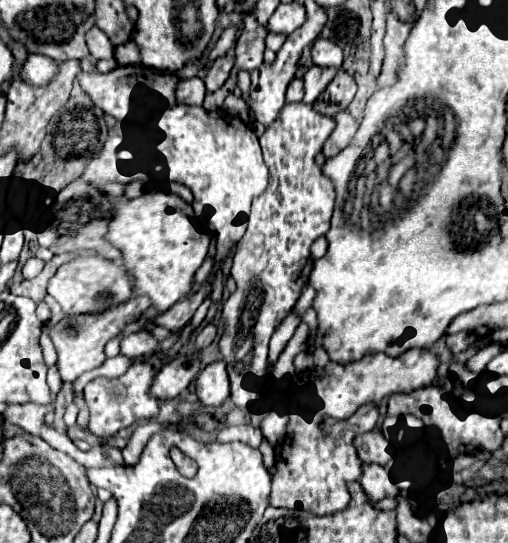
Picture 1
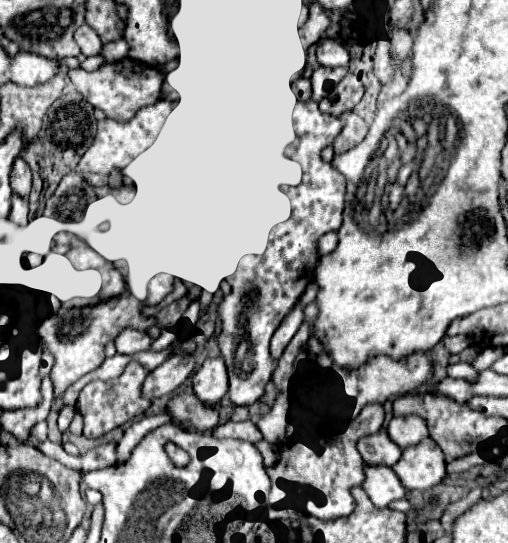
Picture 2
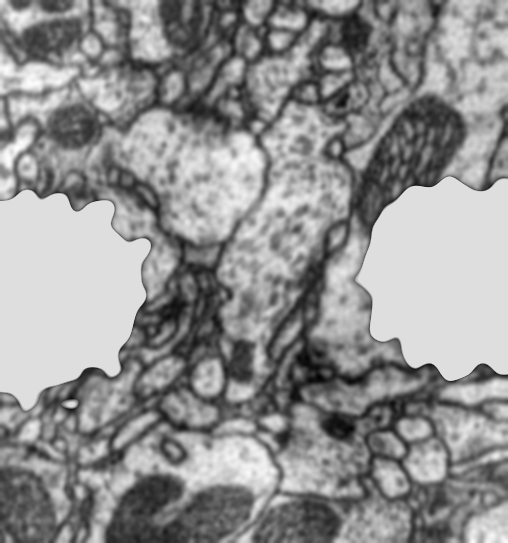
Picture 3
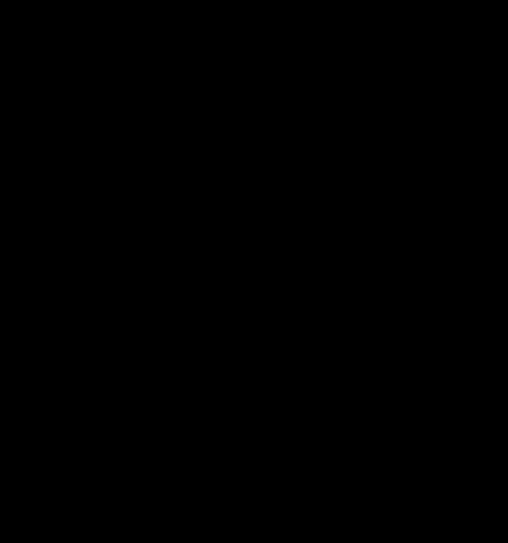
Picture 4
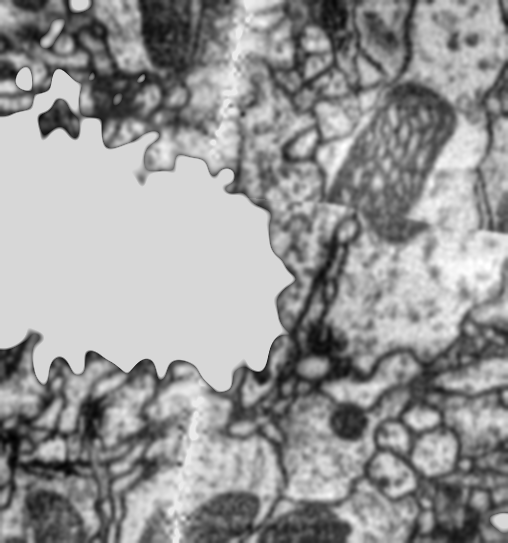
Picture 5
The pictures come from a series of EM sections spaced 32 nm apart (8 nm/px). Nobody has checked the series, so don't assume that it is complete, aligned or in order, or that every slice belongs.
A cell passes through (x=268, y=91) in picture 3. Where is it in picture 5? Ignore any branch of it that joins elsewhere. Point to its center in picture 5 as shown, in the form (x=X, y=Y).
(x=276, y=49)

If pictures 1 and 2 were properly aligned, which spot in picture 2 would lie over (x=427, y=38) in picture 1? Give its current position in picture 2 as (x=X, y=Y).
(x=431, y=40)

